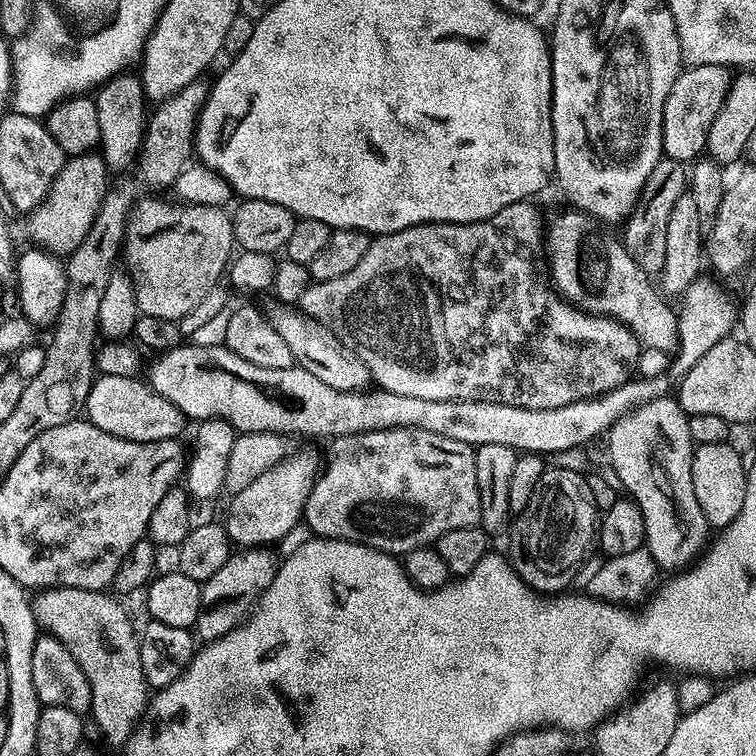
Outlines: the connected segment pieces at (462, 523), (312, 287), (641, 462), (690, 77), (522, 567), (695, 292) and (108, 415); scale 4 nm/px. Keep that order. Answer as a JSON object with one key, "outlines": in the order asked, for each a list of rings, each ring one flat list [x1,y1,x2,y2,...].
{"outlines":[[[391,428,390,430,374,430,362,434,346,434,335,437,331,441,326,452,326,463,317,476,314,486,310,490,310,498,306,498,303,523,313,537,326,540,349,540,355,544,365,544,371,548,377,548,383,552,390,552,393,556,403,557,405,552,415,548,426,548,435,545,439,536,446,534,446,530,458,530,459,528,474,528,480,523,480,507,478,506,478,474,474,470,474,458,476,457,473,445,466,442,454,442,454,438,442,438,442,434,430,434,430,430,418,430,417,428]],[[532,202,511,204,490,218,469,224,419,224,375,237,370,242,370,250,366,250,364,257,348,273,342,274,342,278,309,283,298,307,307,316,313,316,320,324,325,324,368,367,373,381,386,392,406,394,410,398,485,400,526,410,554,410,579,400,594,400,633,375,642,345,626,325,608,316,583,312,576,305,569,304,556,290,546,267,546,220,544,222,534,205]],[[665,394,646,400,627,412,618,423,613,424,606,433,608,456,612,459,612,468,616,471,619,487,625,488,627,495,642,510,646,522,645,545,661,569,680,570,689,565,703,553,709,543,710,526,698,498,694,495,694,478,692,477,692,449,688,413,680,409,679,399,672,400]],[[694,64,676,77,662,110,662,146,667,159,692,162,705,155,710,126,726,102,733,79,733,69,727,64]],[[549,467,538,486,534,486,526,510,515,517,511,532,507,555,512,569,537,593,563,593,571,585,577,565,589,555,588,547,591,544,593,547,598,536,598,511,585,473,572,468]],[[697,278,694,283,689,286,685,292,679,297,678,303,678,342,674,355,671,357,667,375,673,378,679,378,686,375,701,358,706,354,706,350,712,349,713,346,718,346,718,342,722,342,728,336,733,335,734,329,738,324,738,304,737,301,732,301,732,296,719,284,721,281,704,280,705,278]],[[97,375,92,381,92,389,86,405,86,419,98,430,114,434,114,438,126,438,130,442,162,442,183,437,186,417,174,402,166,402,162,394,152,389,151,383,135,376]]]}

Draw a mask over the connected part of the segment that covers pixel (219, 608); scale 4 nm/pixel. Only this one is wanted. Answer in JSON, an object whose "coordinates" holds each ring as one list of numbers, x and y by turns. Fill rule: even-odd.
{"coordinates":[[268,546,233,551,232,557,209,580,201,583,202,602,194,629,195,635,201,641,221,640,249,615,250,609,276,577,278,556,272,551,273,549]]}

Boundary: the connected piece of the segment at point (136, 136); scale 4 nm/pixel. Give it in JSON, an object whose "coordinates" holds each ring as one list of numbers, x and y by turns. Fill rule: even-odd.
{"coordinates":[[139,75,112,76,95,89,94,99,100,127,99,151,109,169,128,168,137,163,144,146,144,129,148,126,149,105,144,94,144,82],[145,104,145,105,144,105]]}

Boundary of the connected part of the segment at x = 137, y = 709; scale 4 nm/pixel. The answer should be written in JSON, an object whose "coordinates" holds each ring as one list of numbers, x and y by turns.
{"coordinates":[[46,588,37,591,30,601,36,623,47,635,62,642,62,646,70,650,70,658,74,658,74,662,82,666,82,674,86,674,86,682,90,682,90,698,92,699,90,716,96,719,101,732,110,743,123,746,128,743,129,736,139,724,140,717,148,706,150,689,142,674,138,628,132,625,127,610,115,599,119,600,107,591]]}

